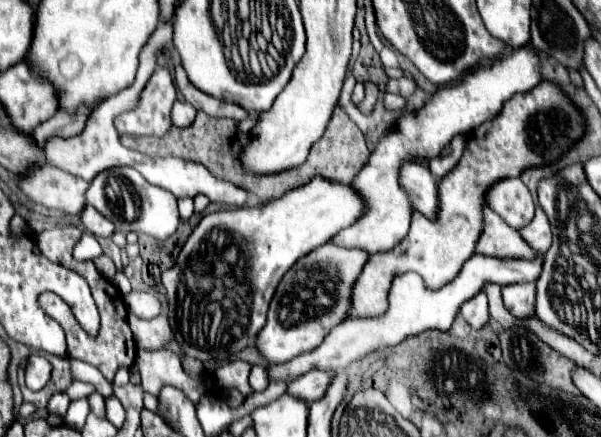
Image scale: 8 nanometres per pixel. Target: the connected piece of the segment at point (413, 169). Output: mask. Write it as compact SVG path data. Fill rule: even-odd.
M406 162L400 166L400 186L410 196L412 206L426 218L436 216L436 180L422 162Z

